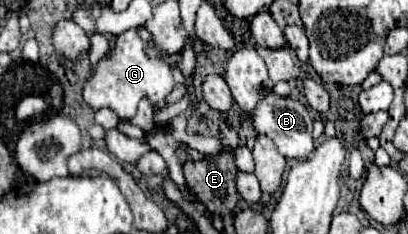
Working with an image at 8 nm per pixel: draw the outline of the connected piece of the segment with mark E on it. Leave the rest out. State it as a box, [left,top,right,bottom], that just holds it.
[183,119,239,217]

